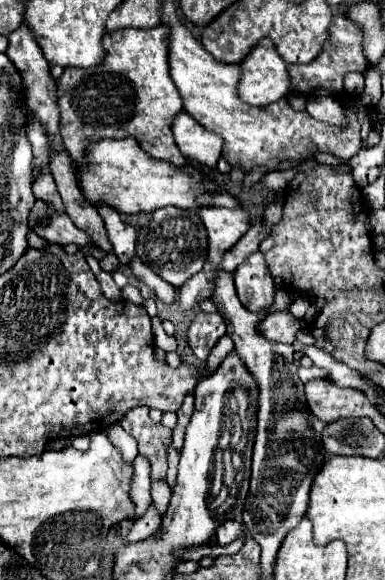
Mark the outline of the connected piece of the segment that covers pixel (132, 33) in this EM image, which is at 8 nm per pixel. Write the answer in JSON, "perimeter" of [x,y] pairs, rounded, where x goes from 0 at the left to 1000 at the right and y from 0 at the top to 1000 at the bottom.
{"perimeter":[[[403,45],[387,52],[345,52],[345,48],[299,52],[268,62],[273,103],[257,114],[221,121],[216,117],[164,121],[164,134],[148,138],[148,183],[158,190],[158,238],[184,272],[195,276],[210,272],[221,248],[231,248],[236,241],[345,234],[387,269],[423,272],[429,279],[444,279],[455,286],[481,283],[481,272],[470,269],[444,228],[444,210],[455,197],[470,193],[470,166],[439,131],[434,79],[439,79],[434,45]]]}

